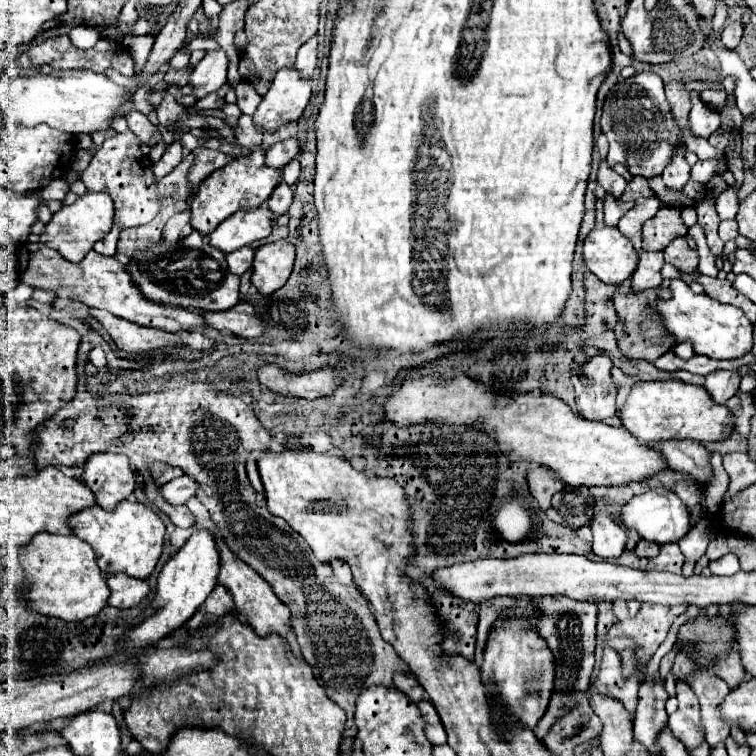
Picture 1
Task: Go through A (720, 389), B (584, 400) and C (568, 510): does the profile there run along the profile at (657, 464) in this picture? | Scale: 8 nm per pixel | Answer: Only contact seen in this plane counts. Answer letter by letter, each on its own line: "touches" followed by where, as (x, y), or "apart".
A: apart
B: touches (589, 418)
C: touches (577, 486)

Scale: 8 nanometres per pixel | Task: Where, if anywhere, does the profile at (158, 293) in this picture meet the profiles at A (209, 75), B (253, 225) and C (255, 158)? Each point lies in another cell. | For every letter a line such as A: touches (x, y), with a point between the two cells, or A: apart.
A: apart
B: touches (214, 247)
C: touches (200, 232)

